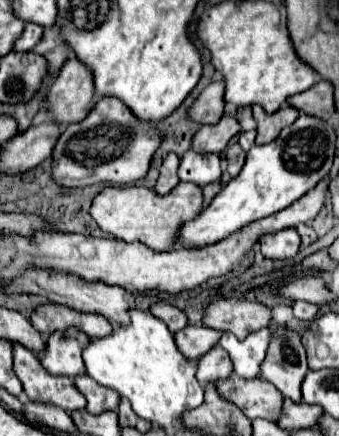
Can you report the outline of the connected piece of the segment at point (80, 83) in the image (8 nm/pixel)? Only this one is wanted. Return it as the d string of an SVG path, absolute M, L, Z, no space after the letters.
M70 57L60 69L48 93L50 113L62 127L82 121L96 103L92 71L78 57Z

